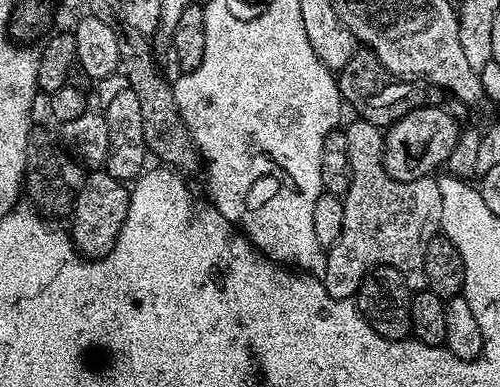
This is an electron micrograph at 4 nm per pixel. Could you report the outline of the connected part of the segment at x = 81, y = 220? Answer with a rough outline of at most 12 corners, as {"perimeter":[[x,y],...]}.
{"perimeter":[[95,168],[73,194],[69,233],[88,260],[117,244],[131,191]]}

